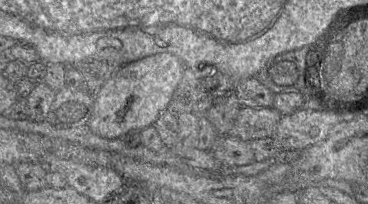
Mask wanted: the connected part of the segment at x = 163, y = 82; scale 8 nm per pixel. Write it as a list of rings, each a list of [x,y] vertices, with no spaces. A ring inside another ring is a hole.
[[[162,52],[153,54],[122,65],[100,88],[94,96],[93,112],[88,120],[91,131],[103,138],[121,138],[130,131],[141,131],[155,123],[159,115],[164,112],[178,86],[185,66],[174,54]]]

